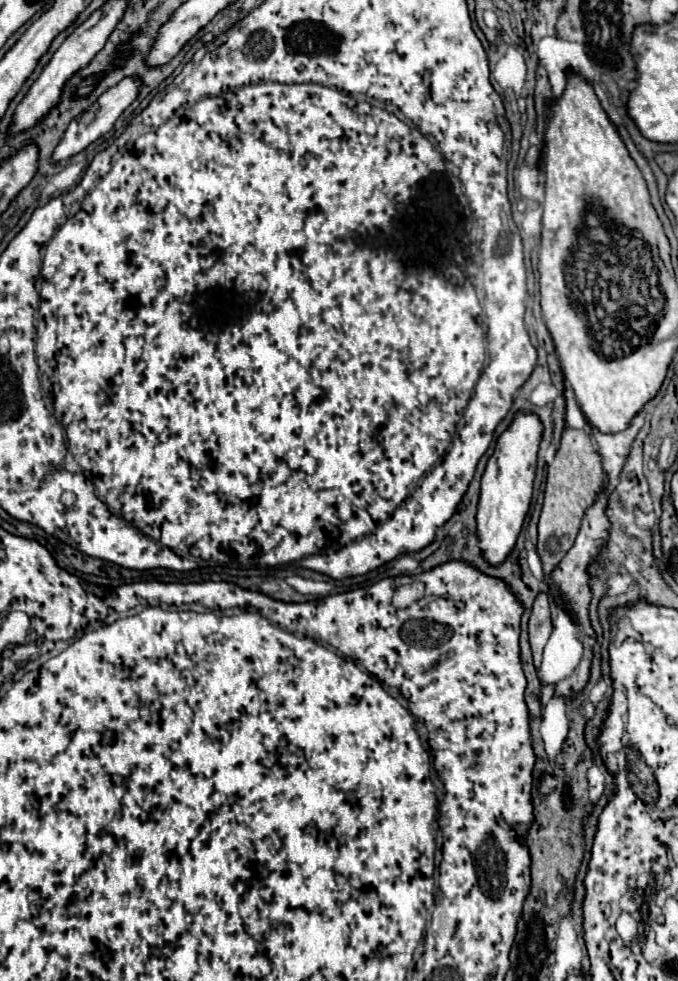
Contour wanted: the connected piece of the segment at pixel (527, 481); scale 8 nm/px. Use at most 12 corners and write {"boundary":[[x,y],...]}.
{"boundary":[[519,412],[481,478],[477,542],[491,566],[515,548],[543,424]]}

